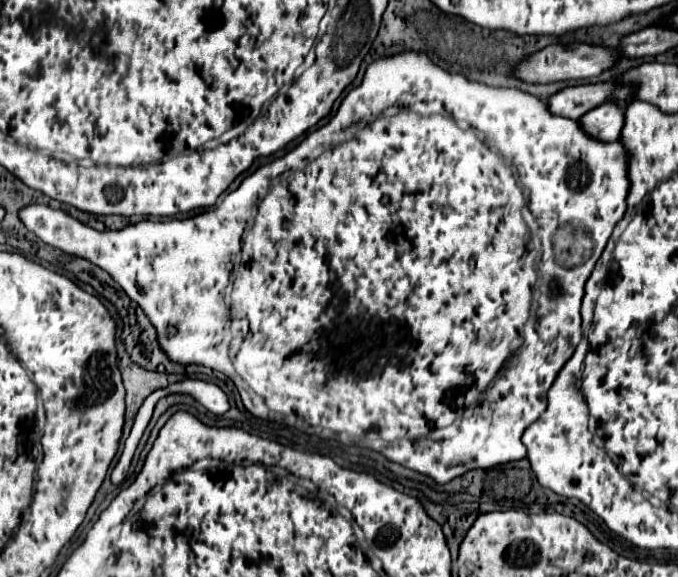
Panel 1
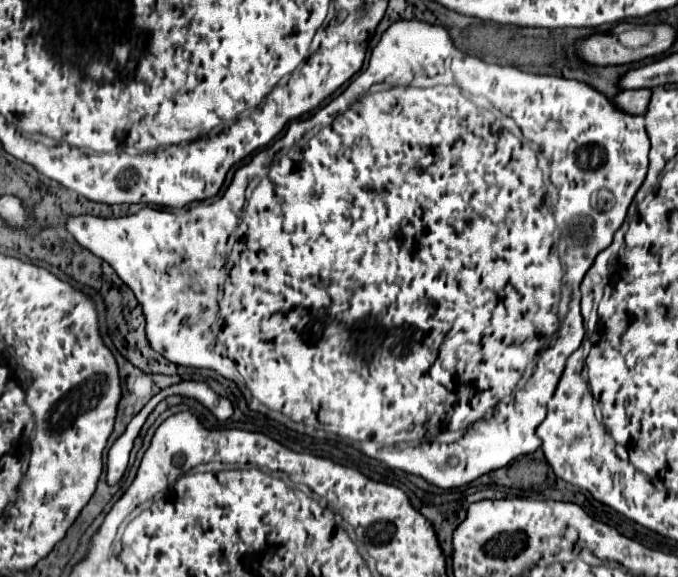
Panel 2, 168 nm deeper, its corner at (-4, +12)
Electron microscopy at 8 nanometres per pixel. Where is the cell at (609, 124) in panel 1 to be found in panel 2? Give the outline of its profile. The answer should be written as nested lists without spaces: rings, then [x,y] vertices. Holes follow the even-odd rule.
[[[629,89],[629,91],[619,93],[615,97],[615,103],[621,109],[625,109],[625,113],[643,115],[649,105],[649,97],[651,97],[651,89]]]

